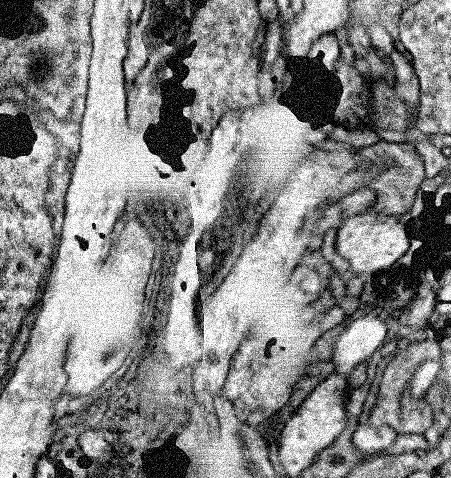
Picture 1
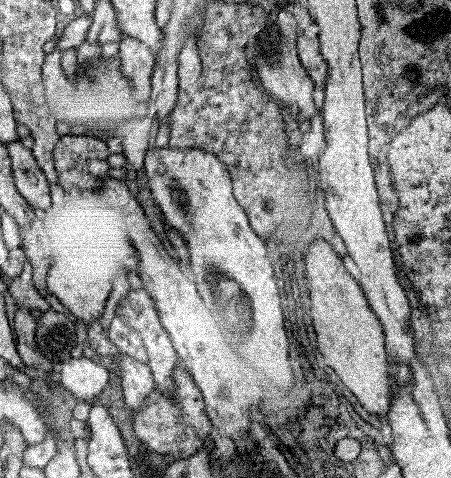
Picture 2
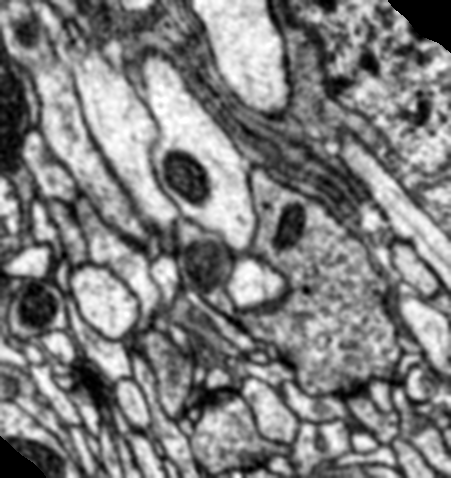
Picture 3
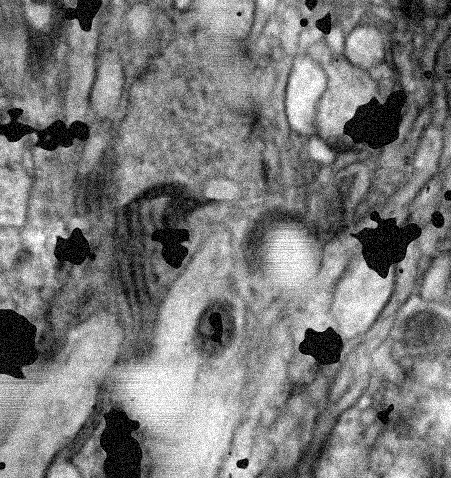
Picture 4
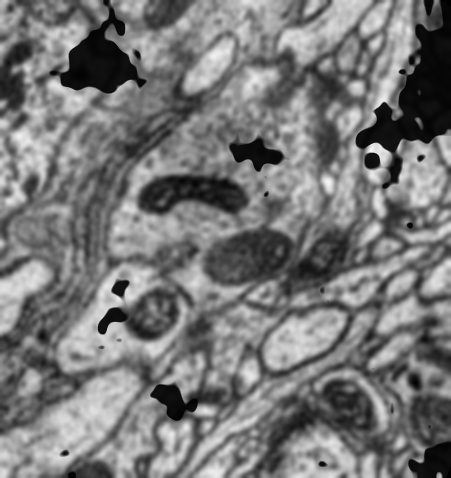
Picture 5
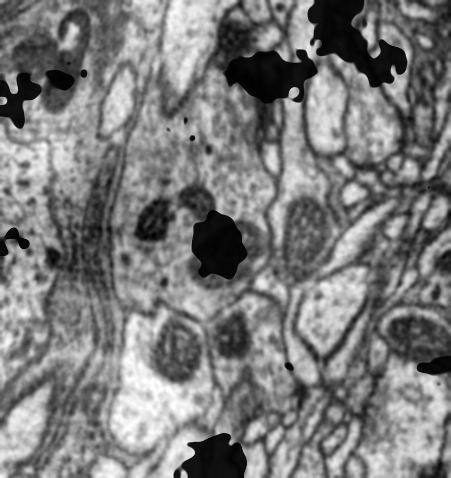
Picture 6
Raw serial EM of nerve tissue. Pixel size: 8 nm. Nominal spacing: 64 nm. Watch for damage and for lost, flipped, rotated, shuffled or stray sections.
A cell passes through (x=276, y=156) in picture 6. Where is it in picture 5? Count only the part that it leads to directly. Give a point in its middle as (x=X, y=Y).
(x=328, y=182)

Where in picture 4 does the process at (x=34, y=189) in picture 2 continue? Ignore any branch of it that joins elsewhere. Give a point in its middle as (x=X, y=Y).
(x=425, y=206)

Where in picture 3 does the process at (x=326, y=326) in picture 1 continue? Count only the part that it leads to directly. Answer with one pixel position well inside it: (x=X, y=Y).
(x=52, y=179)

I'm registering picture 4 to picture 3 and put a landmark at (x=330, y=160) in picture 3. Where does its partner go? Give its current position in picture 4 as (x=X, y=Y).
(x=120, y=212)

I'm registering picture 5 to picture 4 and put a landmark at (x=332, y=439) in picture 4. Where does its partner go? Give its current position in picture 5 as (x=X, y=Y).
(x=216, y=455)

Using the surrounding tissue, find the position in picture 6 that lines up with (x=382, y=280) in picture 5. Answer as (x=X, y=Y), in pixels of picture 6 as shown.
(x=384, y=226)

